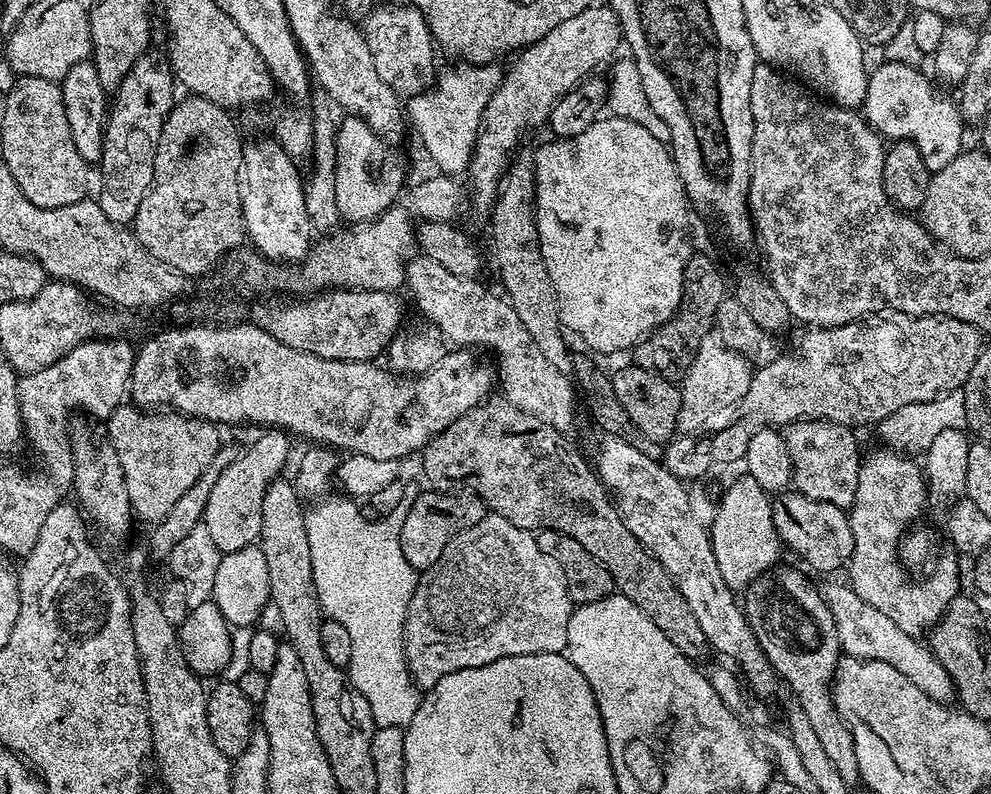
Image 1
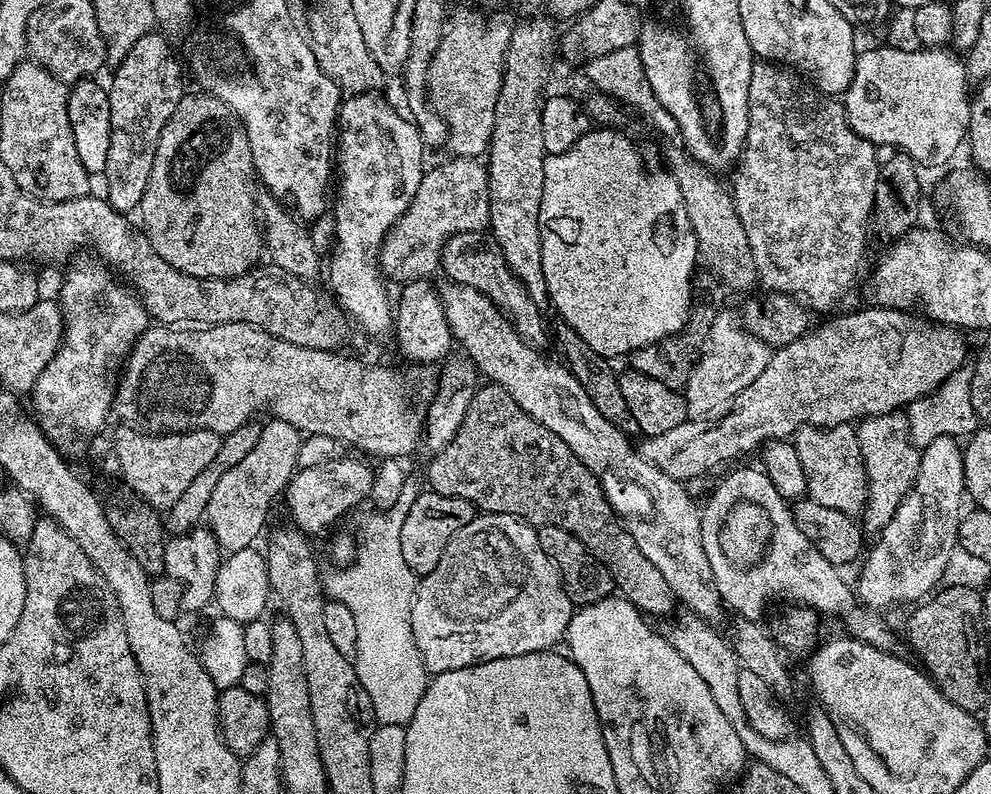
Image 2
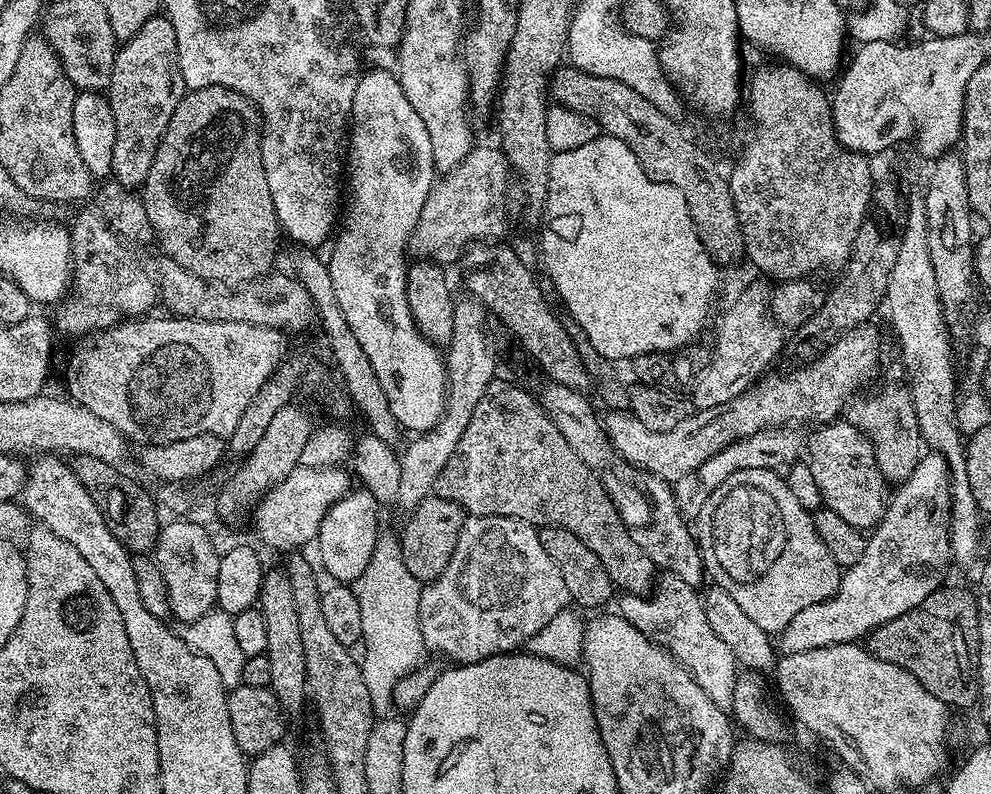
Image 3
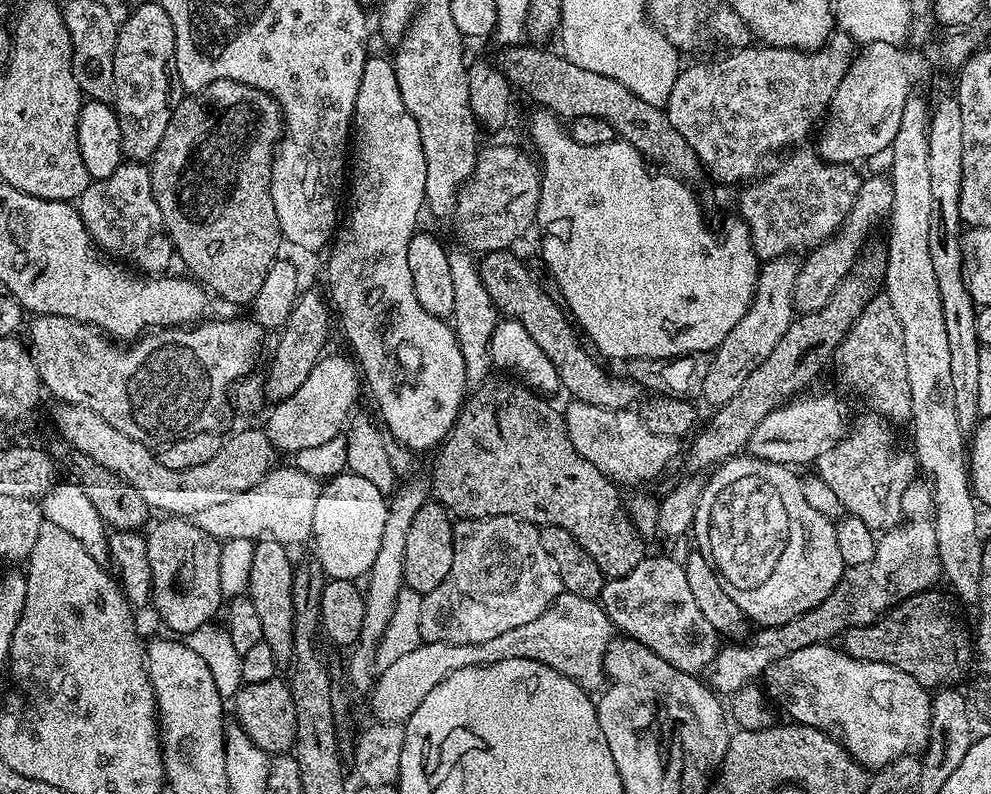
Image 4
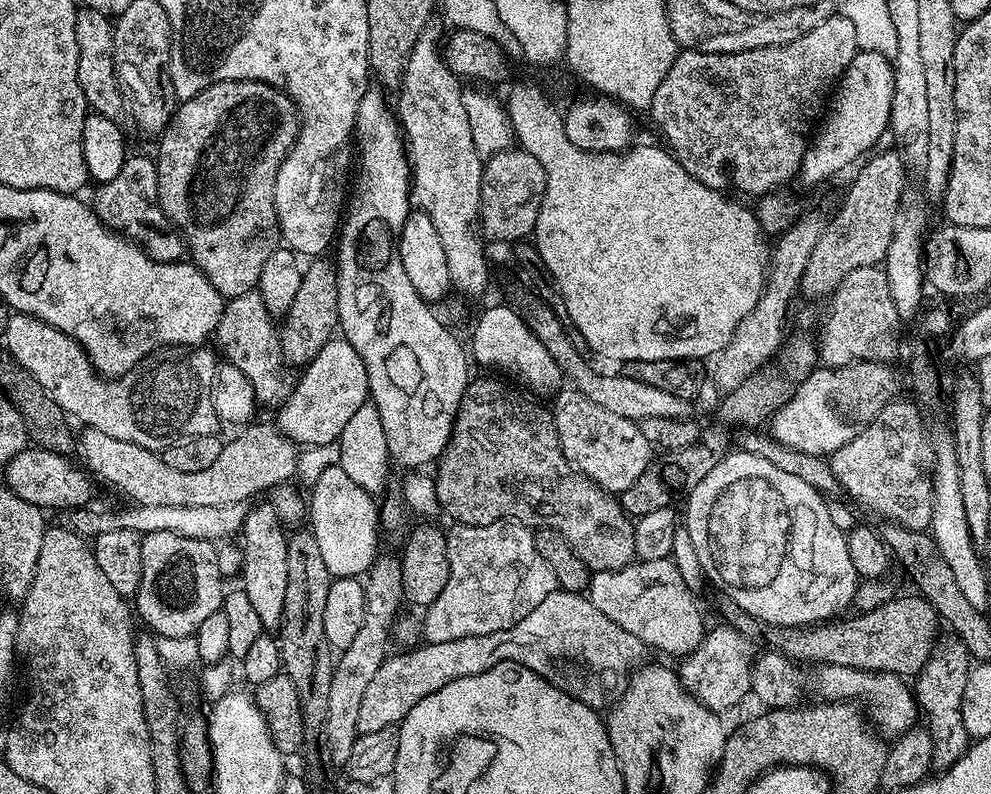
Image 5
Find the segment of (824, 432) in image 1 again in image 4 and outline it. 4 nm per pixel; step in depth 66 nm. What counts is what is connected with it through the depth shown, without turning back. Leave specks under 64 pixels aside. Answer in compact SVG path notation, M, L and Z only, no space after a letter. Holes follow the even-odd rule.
M880 418L868 419L872 420L864 420L857 428L853 427L848 435L819 456L814 461L814 472L830 490L834 490L847 515L862 518L866 526L880 534L900 523L902 496L917 479L918 461L911 451L896 449L891 423Z

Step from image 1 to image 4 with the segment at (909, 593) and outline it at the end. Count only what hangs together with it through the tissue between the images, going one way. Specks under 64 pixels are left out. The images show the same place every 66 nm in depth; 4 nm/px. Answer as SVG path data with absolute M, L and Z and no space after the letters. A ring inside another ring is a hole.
M877 294L862 310L859 318L853 322L852 328L845 334L844 340L836 348L835 359L840 359L840 376L852 388L860 388L864 395L864 404L869 413L891 422L893 425L907 425L912 419L910 406L910 374L906 374L906 338L902 338L902 322L898 322L898 314L894 314L894 306L890 306L887 295Z

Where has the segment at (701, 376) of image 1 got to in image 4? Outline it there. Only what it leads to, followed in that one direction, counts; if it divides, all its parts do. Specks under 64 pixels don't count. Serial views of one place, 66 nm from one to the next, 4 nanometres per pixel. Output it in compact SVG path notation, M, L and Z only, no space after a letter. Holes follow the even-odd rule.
M792 254L761 263L760 273L756 279L756 293L752 296L750 306L746 314L742 314L738 326L734 326L734 330L726 334L720 347L715 349L710 370L703 379L703 390L700 394L703 399L712 404L711 407L720 407L730 398L734 398L738 394L739 387L746 382L746 378L753 373L754 369L762 366L762 362L766 362L770 352L786 334L787 328L791 326L794 319L792 295L799 269L797 257Z

